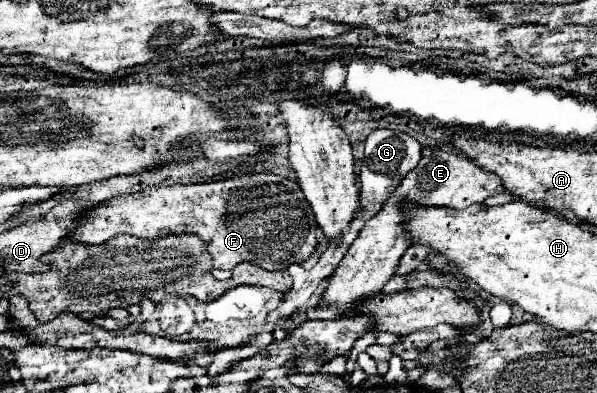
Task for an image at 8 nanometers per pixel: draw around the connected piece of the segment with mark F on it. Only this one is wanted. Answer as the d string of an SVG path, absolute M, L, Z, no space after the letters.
M250 172L212 182L154 186L110 198L98 204L66 240L102 244L114 234L132 234L146 240L166 234L198 234L214 256L214 268L218 270L234 268L238 262L254 262L276 272L310 258L316 250L314 232L316 222L298 182L278 174Z

